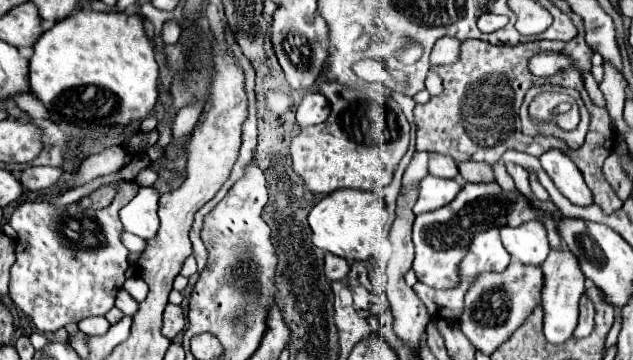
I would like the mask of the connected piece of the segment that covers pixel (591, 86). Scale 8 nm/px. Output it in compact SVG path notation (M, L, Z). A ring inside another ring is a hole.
M584 74L584 86L586 86L586 90L588 90L588 96L590 96L590 100L596 104L596 106L606 106L606 102L604 102L604 96L602 96L602 92L600 92L600 88L598 88L598 82L592 78L592 74Z

